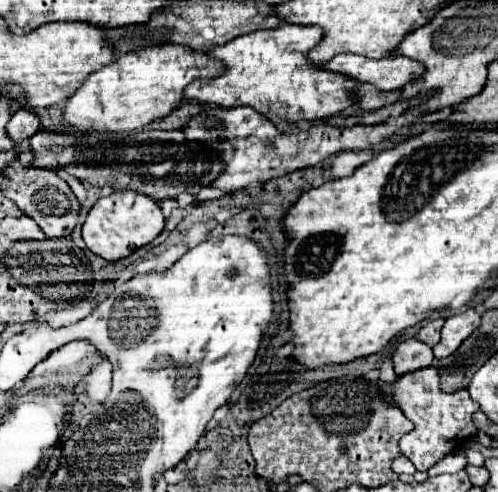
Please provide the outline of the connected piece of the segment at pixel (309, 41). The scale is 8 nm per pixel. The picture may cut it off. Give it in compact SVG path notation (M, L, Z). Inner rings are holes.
M282 23L278 29L252 31L248 35L240 35L240 39L232 39L232 43L212 47L206 51L206 55L220 61L224 71L210 79L212 83L194 81L184 89L184 97L202 103L216 103L220 107L252 105L256 111L280 127L302 119L326 119L354 103L356 81L308 63L306 55L320 41L320 37L320 27Z

